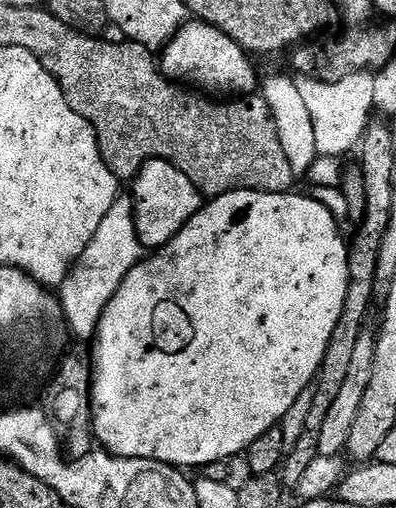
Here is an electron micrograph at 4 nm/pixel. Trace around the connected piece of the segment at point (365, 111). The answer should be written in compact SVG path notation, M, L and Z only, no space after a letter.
M368 71L354 72L336 83L327 83L317 77L304 77L299 80L302 98L317 137L319 156L344 157L347 151L355 152L359 148L368 124L373 122L372 110L378 107L378 100L374 97L375 80L375 74Z

